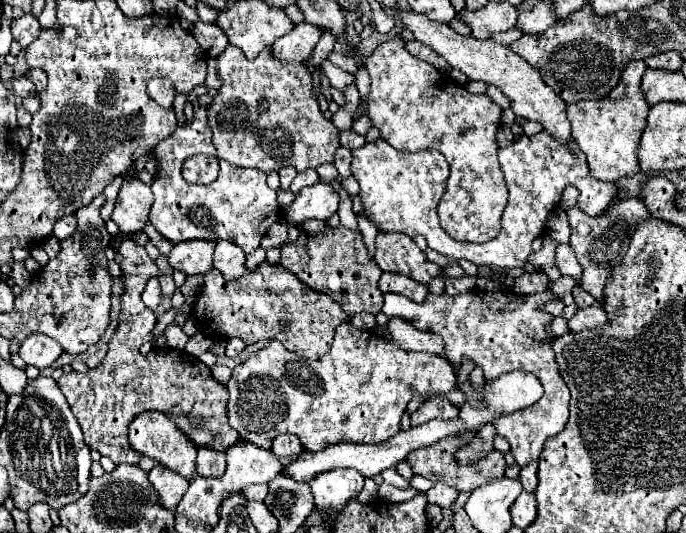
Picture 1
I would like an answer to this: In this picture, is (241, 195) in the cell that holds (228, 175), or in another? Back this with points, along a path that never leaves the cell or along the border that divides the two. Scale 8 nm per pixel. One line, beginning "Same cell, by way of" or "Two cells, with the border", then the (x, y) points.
Same cell, by way of (234, 180)

